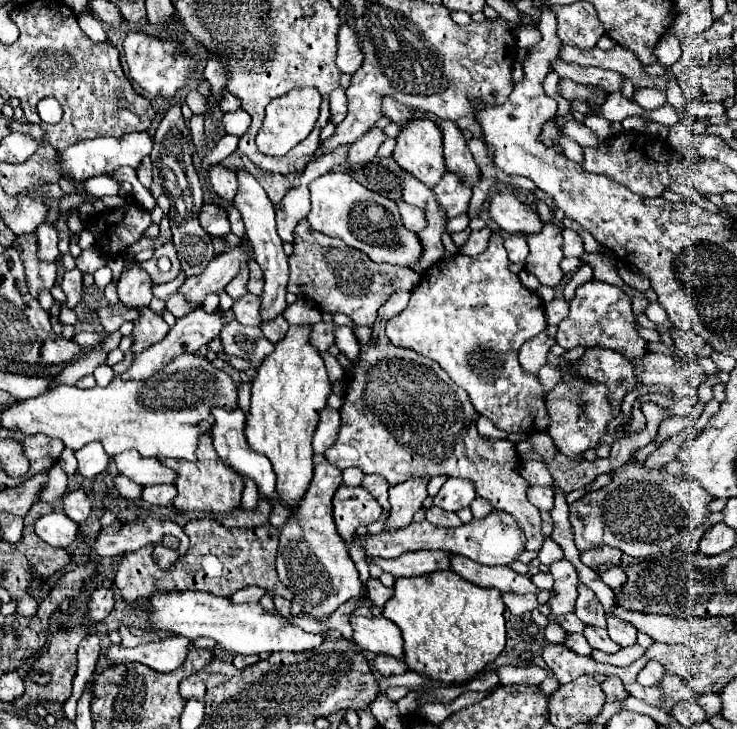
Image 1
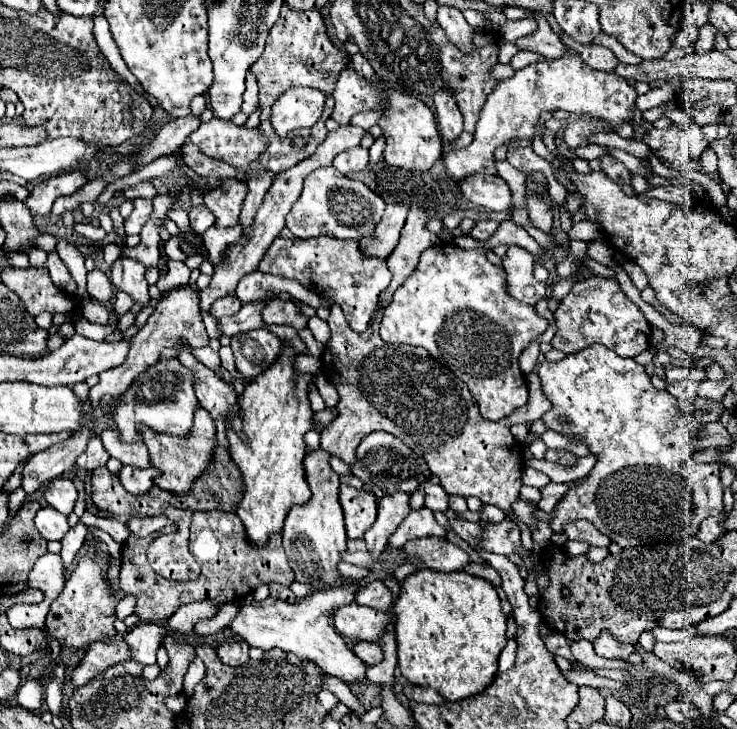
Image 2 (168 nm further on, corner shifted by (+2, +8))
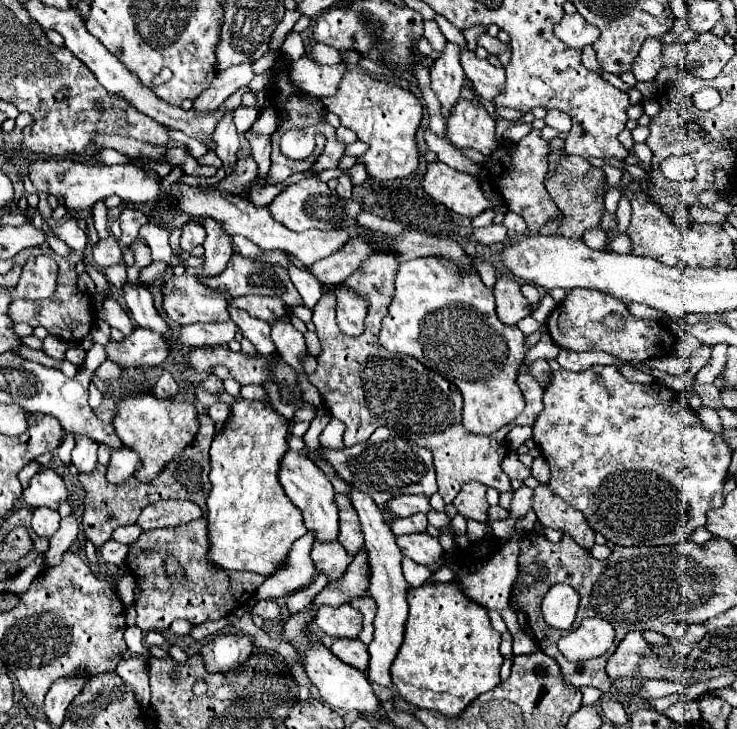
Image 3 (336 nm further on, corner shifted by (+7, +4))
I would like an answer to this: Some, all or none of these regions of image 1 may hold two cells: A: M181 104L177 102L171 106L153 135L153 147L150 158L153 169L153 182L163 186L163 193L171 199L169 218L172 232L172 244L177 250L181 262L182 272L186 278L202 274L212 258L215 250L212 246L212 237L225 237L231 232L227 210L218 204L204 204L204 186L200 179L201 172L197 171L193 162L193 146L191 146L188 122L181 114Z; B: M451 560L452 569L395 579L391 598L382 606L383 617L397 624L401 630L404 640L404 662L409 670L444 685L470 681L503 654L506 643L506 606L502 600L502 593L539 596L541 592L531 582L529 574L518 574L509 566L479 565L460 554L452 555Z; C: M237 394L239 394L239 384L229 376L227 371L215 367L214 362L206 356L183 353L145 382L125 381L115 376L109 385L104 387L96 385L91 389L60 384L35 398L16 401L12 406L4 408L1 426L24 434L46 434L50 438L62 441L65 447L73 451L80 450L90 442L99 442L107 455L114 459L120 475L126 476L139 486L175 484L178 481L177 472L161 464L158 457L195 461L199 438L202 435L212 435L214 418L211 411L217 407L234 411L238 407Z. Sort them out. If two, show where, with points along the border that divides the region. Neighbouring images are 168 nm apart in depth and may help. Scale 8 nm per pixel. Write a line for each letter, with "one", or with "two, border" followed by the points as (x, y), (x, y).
A: two, border (204, 204), (199, 211), (198, 220), (200, 225), (212, 236)
B: two, border (452, 568), (472, 583), (485, 587), (495, 587), (501, 593)
C: two, border (113, 458), (125, 450), (135, 450), (140, 455), (157, 458)

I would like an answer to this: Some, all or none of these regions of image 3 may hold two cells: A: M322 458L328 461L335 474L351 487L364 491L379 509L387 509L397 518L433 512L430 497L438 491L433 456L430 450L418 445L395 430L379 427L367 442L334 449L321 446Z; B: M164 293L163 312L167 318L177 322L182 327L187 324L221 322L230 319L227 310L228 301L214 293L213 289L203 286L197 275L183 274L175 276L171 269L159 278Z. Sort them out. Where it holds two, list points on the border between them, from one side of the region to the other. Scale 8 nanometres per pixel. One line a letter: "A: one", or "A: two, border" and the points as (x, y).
A: two, border (429, 497), (421, 493), (398, 494), (391, 498), (384, 507)
B: one

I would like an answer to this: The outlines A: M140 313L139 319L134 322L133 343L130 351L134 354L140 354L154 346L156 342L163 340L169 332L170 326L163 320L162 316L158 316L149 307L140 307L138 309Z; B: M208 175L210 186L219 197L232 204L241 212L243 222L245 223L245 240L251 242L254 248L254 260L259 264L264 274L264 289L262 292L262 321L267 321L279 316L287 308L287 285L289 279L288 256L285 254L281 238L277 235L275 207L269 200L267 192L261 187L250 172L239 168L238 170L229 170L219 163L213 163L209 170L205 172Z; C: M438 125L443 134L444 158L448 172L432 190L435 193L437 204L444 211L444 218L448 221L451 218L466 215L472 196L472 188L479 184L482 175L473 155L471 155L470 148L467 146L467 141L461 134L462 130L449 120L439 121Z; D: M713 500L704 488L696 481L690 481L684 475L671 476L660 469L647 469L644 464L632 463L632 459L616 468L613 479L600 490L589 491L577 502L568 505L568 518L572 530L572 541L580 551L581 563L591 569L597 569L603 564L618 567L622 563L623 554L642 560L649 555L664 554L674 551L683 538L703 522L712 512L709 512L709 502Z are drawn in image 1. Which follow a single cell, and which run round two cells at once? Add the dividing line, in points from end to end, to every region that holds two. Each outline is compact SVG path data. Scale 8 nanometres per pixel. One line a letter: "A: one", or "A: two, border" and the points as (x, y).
A: one
B: two, border (235, 172), (236, 186), (232, 201)
C: two, border (448, 171), (460, 180), (471, 189)
D: two, border (580, 551), (600, 545), (610, 545), (622, 554)

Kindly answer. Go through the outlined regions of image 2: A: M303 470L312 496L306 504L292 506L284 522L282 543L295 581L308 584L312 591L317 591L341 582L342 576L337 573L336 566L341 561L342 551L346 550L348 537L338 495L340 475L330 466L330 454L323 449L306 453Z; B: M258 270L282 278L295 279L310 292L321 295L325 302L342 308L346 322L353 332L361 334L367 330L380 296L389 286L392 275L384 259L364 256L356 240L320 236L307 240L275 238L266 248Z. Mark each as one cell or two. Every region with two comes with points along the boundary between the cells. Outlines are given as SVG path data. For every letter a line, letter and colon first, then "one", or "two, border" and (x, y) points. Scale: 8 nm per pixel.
A: one
B: one

